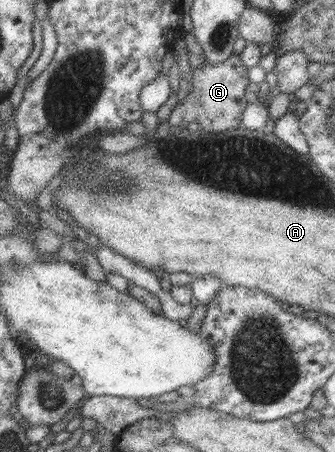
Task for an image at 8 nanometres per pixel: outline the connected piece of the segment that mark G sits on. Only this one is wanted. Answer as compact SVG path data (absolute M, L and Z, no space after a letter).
M233 54L229 60L218 65L197 68L192 77L190 93L175 106L168 123L171 126L187 127L189 123L196 121L207 133L223 133L239 128L243 110L248 104L245 94L250 82L247 67L241 62L239 55Z

